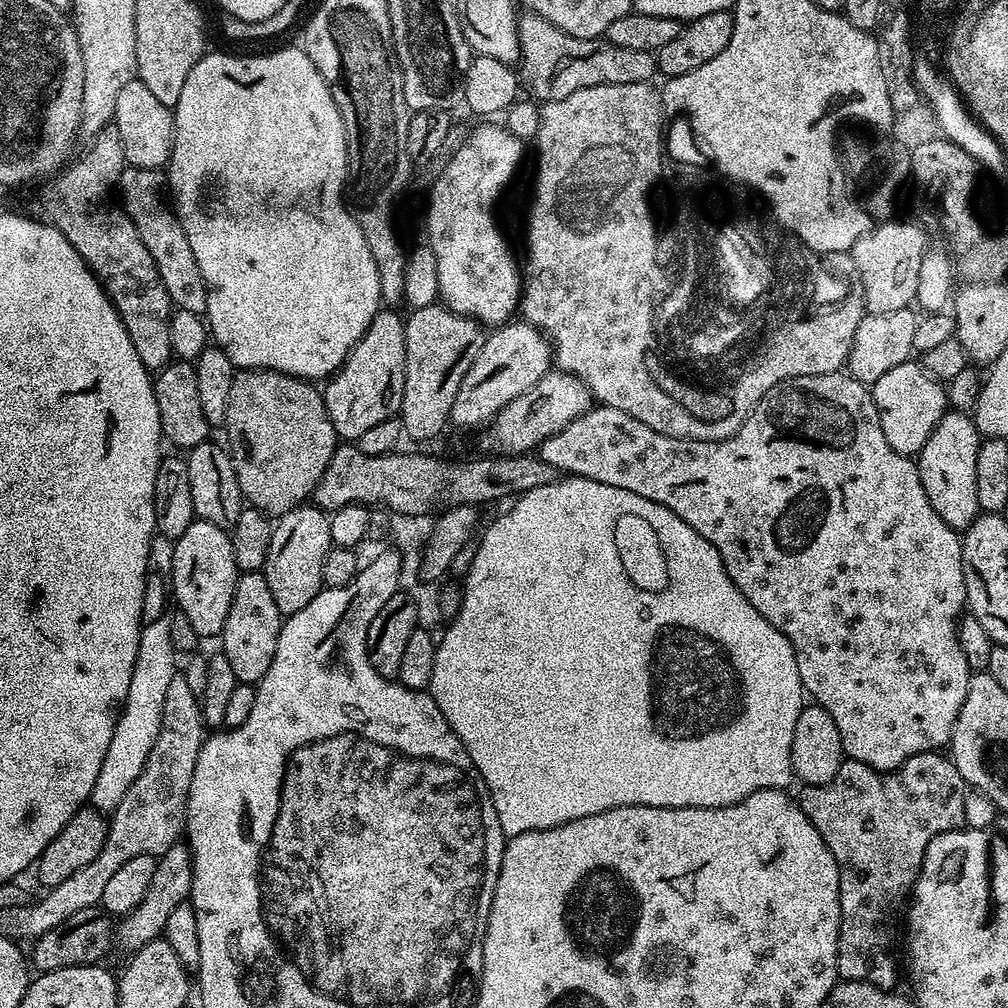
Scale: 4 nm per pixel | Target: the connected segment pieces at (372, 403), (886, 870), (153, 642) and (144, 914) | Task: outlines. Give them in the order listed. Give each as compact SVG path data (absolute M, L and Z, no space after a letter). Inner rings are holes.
M396 310L377 312L366 334L362 334L359 342L348 351L342 367L323 385L328 421L341 441L354 442L365 430L399 413L406 382L405 323L405 317L400 317Z
M939 751L923 752L907 760L901 768L890 772L879 772L878 769L866 766L862 762L846 758L838 766L838 774L834 774L834 778L830 778L830 782L825 784L809 784L803 789L804 793L798 796L800 809L806 814L806 818L810 818L814 830L818 830L818 834L822 834L822 842L826 842L830 854L834 854L836 865L840 871L840 937L838 938L838 954L836 955L836 975L840 980L865 980L868 984L873 984L885 990L892 990L897 987L895 960L896 919L899 916L901 919L902 909L905 907L912 889L916 887L916 879L920 876L920 867L930 842L938 834L957 832L959 828L965 827L967 820L964 819L968 816L967 794L969 795L969 793L966 791L962 774L958 774L952 759L947 755L940 755L944 754L941 754Z
M165 618L144 624L140 629L134 674L130 674L130 690L126 694L120 717L116 720L114 738L110 738L106 758L102 758L102 770L98 770L98 779L94 781L90 804L97 812L110 814L114 811L118 802L122 802L126 790L134 786L138 774L142 774L146 758L150 758L150 750L154 750L154 742L162 726L162 705L166 699L166 689L170 687L170 678L178 675L176 660L178 653L170 640L170 620Z
M184 842L170 846L163 856L159 857L154 870L154 878L150 890L146 890L146 898L134 906L128 915L123 917L118 924L118 944L125 948L125 953L137 952L146 942L161 939L166 918L170 918L174 906L185 903L192 895L192 853Z

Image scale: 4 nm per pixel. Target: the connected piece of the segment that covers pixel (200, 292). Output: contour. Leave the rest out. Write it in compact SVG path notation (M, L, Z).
M128 166L120 175L118 196L122 207L134 222L142 242L146 242L146 250L150 250L150 258L154 258L154 266L158 266L158 274L166 286L166 294L170 294L176 308L204 316L208 311L208 283L202 278L202 270L198 270L198 258L194 258L184 227L170 207L165 192L165 181L157 169Z

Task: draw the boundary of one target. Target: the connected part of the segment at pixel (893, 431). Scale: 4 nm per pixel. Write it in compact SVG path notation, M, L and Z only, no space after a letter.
M915 362L894 366L894 370L886 370L882 378L871 384L872 401L876 403L878 418L882 422L882 434L886 434L886 442L890 442L898 454L912 458L920 453L922 446L926 446L934 426L938 426L950 408L944 388L941 381L929 376Z

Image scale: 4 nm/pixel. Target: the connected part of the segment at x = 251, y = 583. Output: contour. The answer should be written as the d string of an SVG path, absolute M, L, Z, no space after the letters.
M263 571L243 573L236 581L230 614L226 614L226 626L218 637L219 643L224 643L222 655L234 669L237 682L259 685L266 670L270 670L270 662L274 662L281 623L280 611L278 606L274 606L274 594L270 594L270 586L264 580Z

